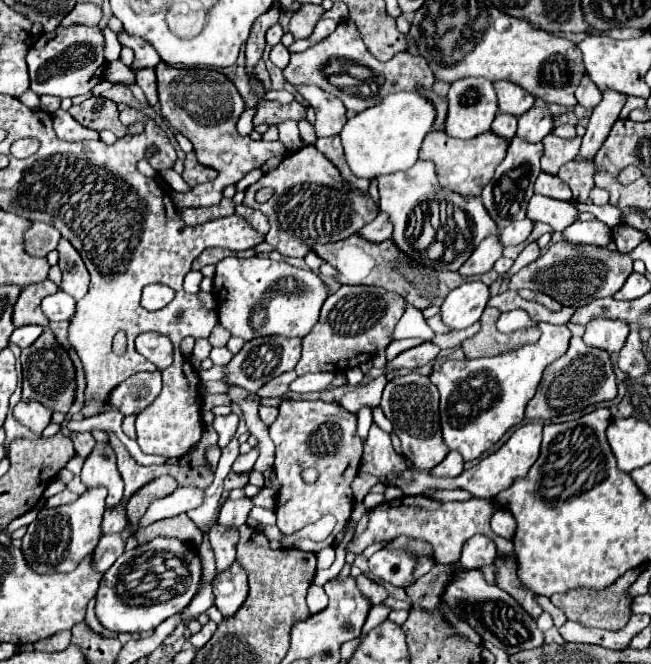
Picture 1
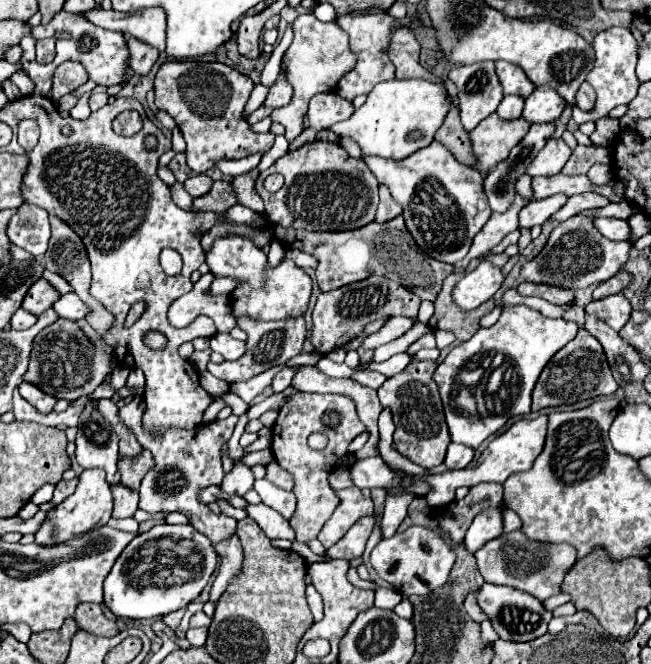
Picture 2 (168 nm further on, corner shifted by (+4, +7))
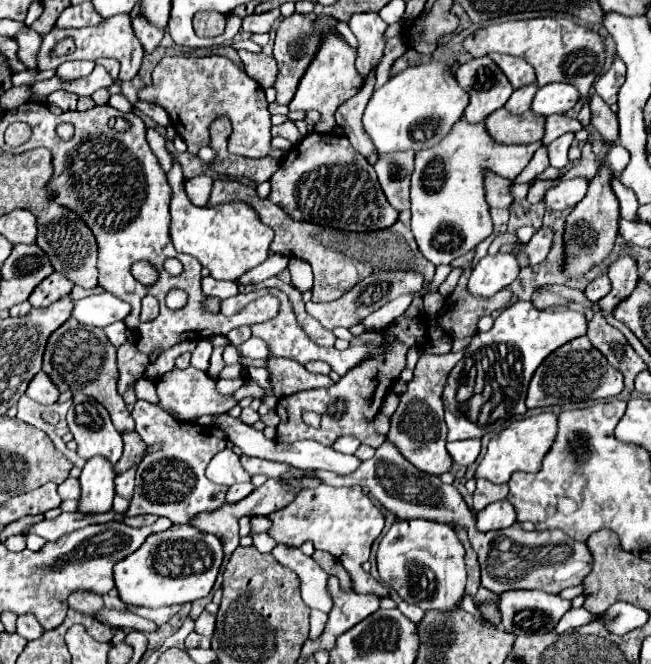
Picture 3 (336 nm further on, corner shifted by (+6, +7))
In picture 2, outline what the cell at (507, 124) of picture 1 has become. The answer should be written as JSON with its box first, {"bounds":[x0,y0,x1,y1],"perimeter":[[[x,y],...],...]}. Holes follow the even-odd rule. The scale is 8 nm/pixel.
{"bounds":[497,96,525,120],"perimeter":[[[505,96],[497,108],[497,114],[503,118],[503,120],[515,120],[521,116],[523,112],[523,104],[525,104],[525,98],[523,96]]]}

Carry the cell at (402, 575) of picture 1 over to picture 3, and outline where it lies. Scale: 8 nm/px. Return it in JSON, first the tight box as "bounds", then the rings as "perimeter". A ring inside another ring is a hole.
{"bounds":[377,520,465,610],"perimeter":[[[403,520],[395,522],[389,532],[381,538],[379,548],[377,548],[377,570],[381,576],[381,582],[389,588],[393,588],[405,602],[417,604],[423,610],[451,610],[459,600],[463,598],[465,590],[465,548],[455,536],[453,528],[447,524],[437,524],[433,520]]]}

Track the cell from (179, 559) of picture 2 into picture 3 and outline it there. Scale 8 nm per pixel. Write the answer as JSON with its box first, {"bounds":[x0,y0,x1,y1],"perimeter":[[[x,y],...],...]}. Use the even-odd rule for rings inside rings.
{"bounds":[115,524,223,608],"perimeter":[[[173,524],[169,530],[149,534],[141,548],[115,564],[115,588],[125,606],[161,608],[187,604],[211,592],[221,562],[223,550],[215,536],[191,524]]]}

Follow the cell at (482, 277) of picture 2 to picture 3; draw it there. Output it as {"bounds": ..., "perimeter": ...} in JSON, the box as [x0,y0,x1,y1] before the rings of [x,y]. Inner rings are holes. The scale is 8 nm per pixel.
{"bounds":[467,252,519,298],"perimeter":[[[499,252],[495,256],[485,256],[473,268],[467,290],[471,296],[487,298],[507,288],[517,278],[517,274],[519,274],[519,264],[515,254]]]}

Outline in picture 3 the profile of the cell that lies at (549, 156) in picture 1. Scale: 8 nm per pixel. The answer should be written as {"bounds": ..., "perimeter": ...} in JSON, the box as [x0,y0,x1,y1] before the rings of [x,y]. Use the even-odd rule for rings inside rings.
{"bounds":[517,146,549,184],"perimeter":[[[541,146],[535,154],[533,154],[533,158],[529,160],[529,164],[525,166],[525,170],[517,176],[517,184],[523,184],[523,182],[531,182],[537,174],[541,174],[541,172],[545,172],[549,168],[549,152],[547,152],[547,146]]]}

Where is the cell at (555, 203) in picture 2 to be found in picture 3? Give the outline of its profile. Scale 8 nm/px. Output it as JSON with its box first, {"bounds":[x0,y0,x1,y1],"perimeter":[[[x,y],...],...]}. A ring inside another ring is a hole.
{"bounds":[543,178,589,210],"perimeter":[[[573,178],[573,180],[563,180],[559,182],[555,188],[551,188],[543,202],[547,206],[547,210],[565,210],[565,208],[573,208],[587,192],[589,182],[585,178]]]}

